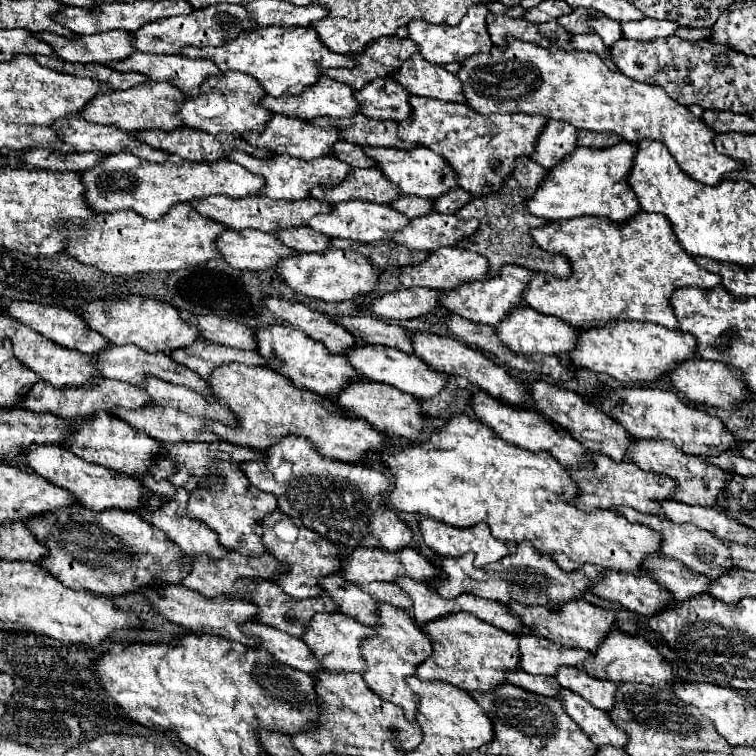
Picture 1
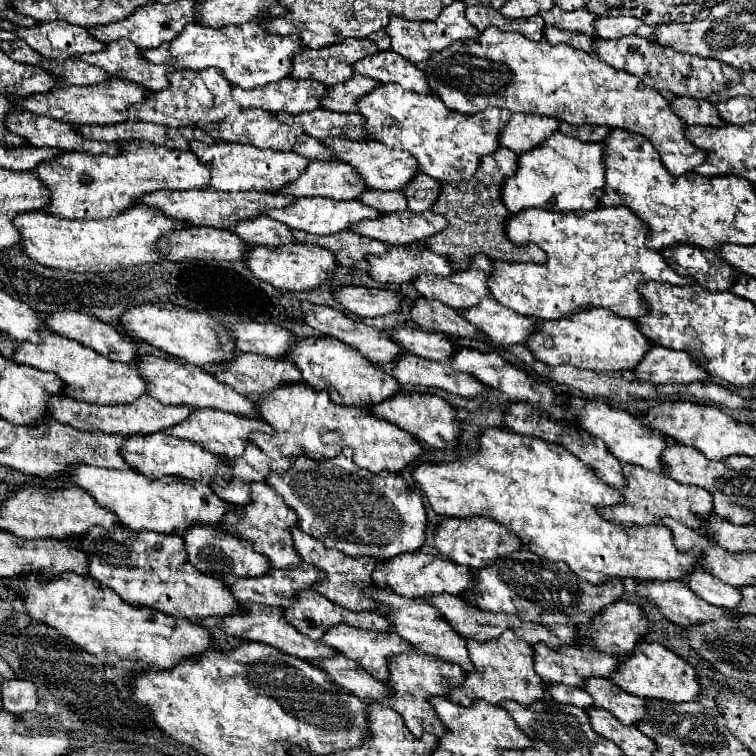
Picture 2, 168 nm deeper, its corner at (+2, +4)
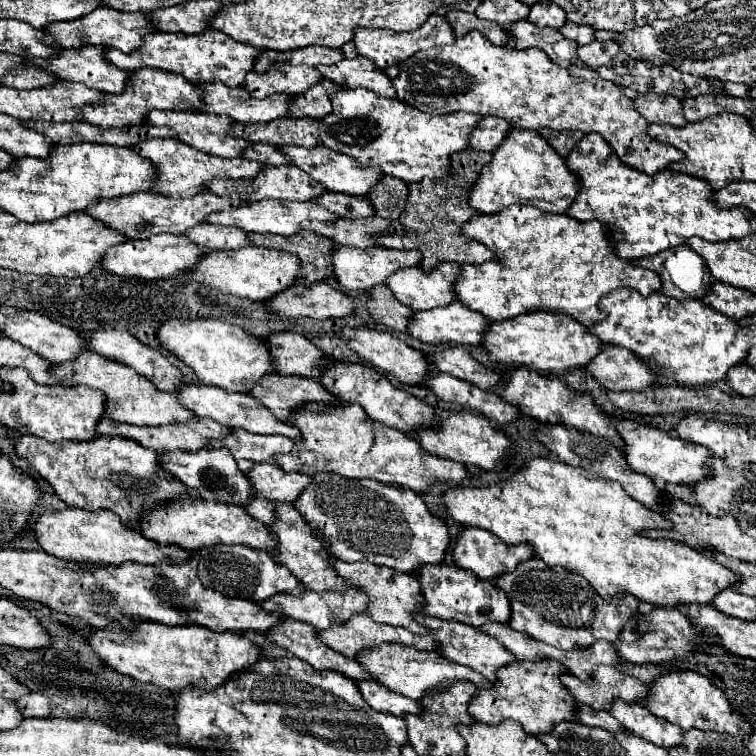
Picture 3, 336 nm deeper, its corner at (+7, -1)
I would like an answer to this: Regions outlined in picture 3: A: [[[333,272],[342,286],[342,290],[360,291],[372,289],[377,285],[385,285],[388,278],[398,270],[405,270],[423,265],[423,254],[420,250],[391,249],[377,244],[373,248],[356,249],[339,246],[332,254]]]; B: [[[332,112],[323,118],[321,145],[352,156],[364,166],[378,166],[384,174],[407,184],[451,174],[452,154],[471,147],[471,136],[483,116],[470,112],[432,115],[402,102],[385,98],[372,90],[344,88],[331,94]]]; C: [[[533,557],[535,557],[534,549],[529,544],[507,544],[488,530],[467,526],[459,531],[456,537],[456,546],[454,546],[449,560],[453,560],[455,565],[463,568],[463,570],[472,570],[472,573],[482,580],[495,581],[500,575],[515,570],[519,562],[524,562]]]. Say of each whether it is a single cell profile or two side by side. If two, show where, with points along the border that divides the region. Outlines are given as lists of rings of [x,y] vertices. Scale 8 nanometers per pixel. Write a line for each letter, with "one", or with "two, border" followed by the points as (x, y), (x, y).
A: one
B: one
C: one

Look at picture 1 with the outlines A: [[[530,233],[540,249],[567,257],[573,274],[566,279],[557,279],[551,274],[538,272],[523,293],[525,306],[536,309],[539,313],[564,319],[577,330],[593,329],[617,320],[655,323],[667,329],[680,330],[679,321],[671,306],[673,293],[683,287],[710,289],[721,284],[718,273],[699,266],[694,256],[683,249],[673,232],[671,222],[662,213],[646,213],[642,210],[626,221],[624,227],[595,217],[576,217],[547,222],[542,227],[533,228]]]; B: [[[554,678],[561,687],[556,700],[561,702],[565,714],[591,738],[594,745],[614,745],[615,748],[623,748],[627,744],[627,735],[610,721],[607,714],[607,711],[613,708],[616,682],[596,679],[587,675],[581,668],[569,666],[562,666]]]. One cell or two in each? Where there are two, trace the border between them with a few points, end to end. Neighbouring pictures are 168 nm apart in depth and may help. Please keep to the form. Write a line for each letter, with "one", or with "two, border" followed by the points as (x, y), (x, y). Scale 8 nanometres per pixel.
A: one
B: two, border (561, 688), (573, 690), (596, 707), (606, 711)

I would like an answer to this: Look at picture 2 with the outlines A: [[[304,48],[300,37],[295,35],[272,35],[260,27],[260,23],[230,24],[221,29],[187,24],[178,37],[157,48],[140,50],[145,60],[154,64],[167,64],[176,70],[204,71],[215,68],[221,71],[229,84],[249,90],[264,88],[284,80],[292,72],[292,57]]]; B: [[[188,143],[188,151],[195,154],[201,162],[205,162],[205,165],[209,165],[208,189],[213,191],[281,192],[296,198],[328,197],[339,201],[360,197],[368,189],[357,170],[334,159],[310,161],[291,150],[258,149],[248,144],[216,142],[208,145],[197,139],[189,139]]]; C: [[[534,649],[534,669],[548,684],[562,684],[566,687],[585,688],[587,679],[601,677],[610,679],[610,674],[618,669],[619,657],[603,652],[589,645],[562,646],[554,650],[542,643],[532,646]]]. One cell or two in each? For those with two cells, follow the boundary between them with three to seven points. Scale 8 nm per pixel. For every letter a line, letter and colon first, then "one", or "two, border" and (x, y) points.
A: one
B: two, border (310, 161), (304, 171), (291, 183), (286, 184), (280, 191)
C: one

